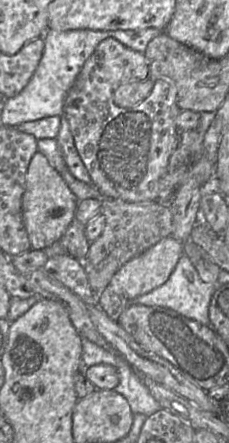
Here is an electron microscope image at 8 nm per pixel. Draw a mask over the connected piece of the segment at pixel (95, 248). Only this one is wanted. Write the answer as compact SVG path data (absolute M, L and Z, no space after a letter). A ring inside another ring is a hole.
M100 198L100 200L105 227L101 235L91 242L84 260L90 287L97 295L108 286L112 277L124 264L162 239L172 236L173 232L173 214L169 203L159 201L134 203L108 198Z

